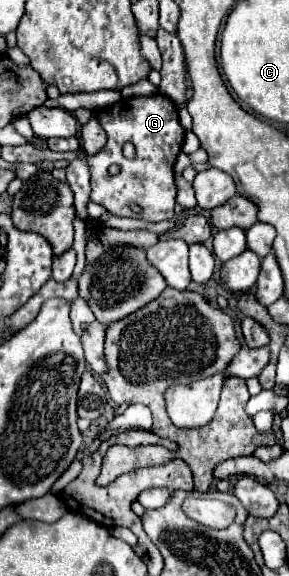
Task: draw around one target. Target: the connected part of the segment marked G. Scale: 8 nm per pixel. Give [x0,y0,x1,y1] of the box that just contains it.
[87,96,185,222]

